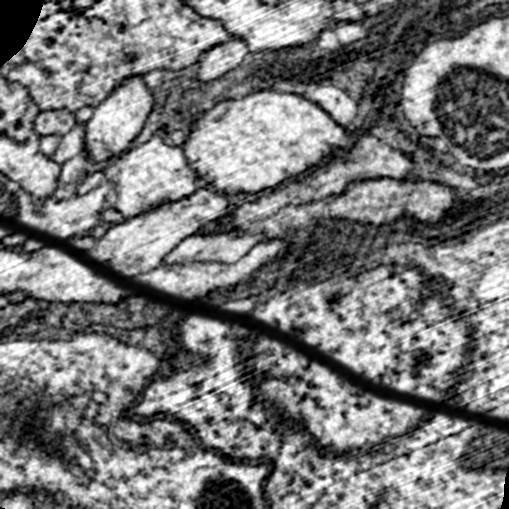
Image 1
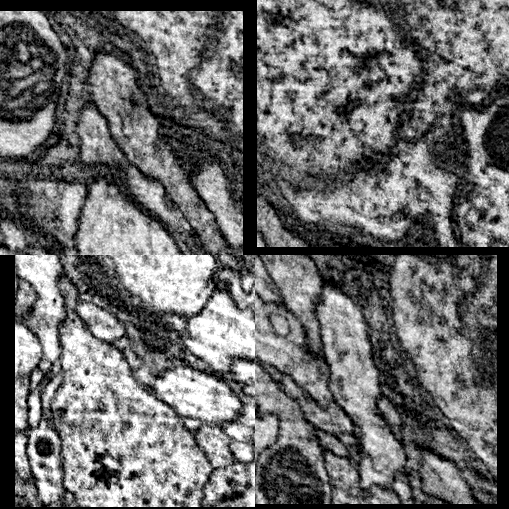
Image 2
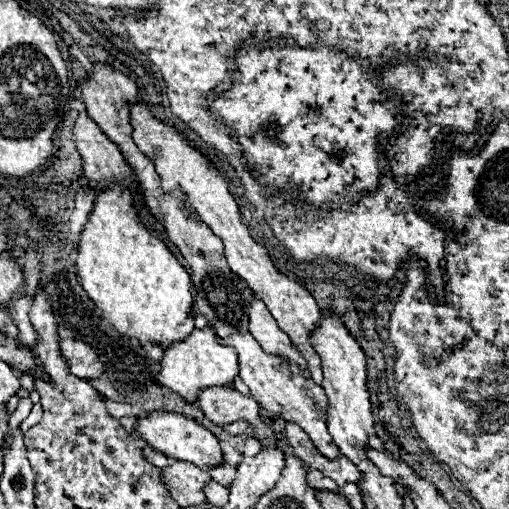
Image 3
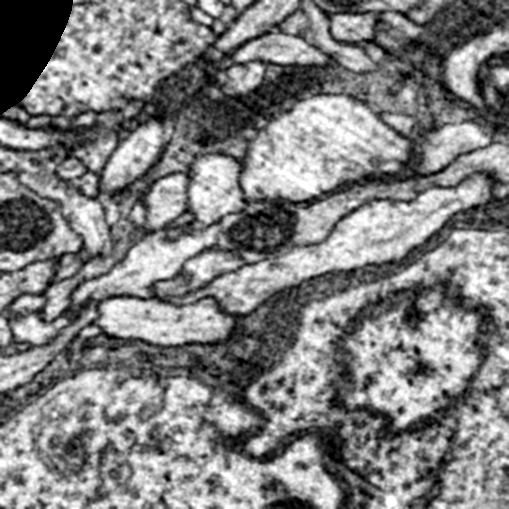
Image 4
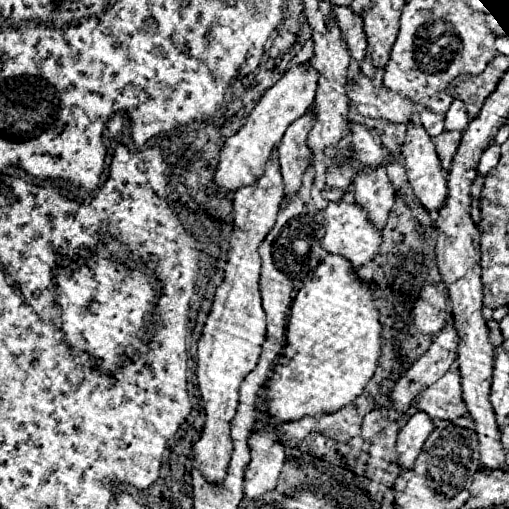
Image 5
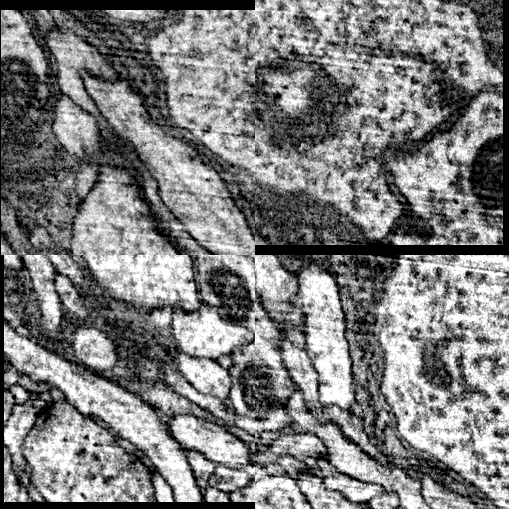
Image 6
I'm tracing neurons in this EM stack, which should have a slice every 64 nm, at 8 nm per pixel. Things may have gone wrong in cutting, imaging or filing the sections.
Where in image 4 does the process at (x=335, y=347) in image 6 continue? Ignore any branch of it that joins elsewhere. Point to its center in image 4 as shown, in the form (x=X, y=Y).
(x=152, y=321)

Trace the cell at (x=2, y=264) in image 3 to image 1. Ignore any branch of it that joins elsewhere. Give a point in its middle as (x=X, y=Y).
(x=290, y=22)

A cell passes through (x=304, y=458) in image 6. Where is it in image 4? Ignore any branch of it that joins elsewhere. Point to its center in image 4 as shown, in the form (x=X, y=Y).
(x=37, y=171)

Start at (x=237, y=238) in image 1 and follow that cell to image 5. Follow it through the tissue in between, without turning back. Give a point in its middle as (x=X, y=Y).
(x=294, y=157)

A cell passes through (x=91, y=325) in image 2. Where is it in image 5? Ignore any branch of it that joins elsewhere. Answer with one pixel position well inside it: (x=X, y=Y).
(x=431, y=309)

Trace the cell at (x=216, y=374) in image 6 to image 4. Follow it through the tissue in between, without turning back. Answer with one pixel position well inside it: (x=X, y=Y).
(x=165, y=201)

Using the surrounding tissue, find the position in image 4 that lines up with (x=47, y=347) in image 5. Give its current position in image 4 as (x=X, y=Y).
(x=482, y=383)

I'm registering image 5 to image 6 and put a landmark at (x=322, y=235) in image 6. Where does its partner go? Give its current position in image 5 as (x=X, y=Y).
(x=186, y=202)

